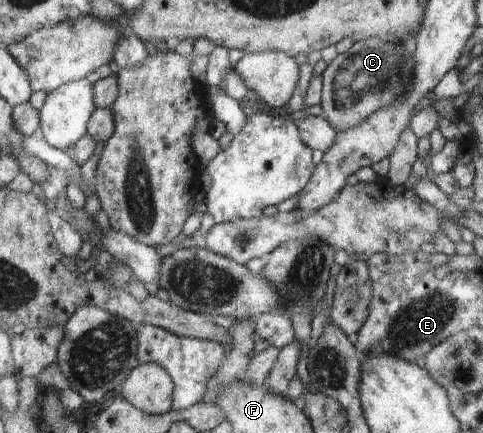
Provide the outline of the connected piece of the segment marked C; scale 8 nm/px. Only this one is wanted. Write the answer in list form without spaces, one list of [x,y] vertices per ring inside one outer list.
[[[375,39],[356,41],[353,47],[328,64],[323,72],[320,115],[337,132],[360,126],[377,111],[396,103],[411,91],[415,78],[414,56],[406,55],[399,41]]]

